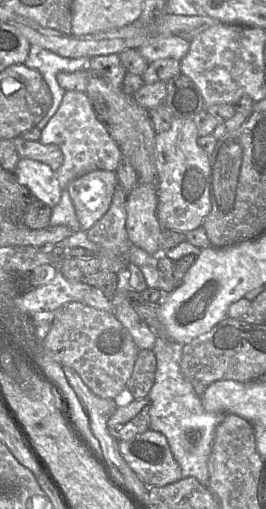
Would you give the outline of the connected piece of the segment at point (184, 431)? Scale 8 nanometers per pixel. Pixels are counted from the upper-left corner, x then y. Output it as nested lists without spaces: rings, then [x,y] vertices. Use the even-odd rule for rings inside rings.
[[[158,336],[152,351],[156,356],[156,375],[148,395],[151,402],[150,429],[162,433],[167,438],[174,458],[181,468],[183,478],[193,477],[208,486],[210,476],[208,460],[215,431],[226,414],[207,412],[203,407],[202,398],[183,376],[181,371],[183,345],[168,336]],[[190,431],[196,431],[197,437]]]

